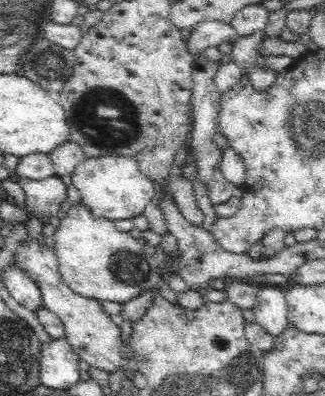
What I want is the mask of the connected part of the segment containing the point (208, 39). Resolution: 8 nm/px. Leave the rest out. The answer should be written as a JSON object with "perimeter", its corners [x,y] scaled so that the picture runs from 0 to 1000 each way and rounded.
{"perimeter":[[[637,53],[612,58],[585,78],[582,96],[572,101],[572,119],[597,144],[640,119],[671,116],[686,104],[717,109],[729,93],[729,81],[714,63]]]}

